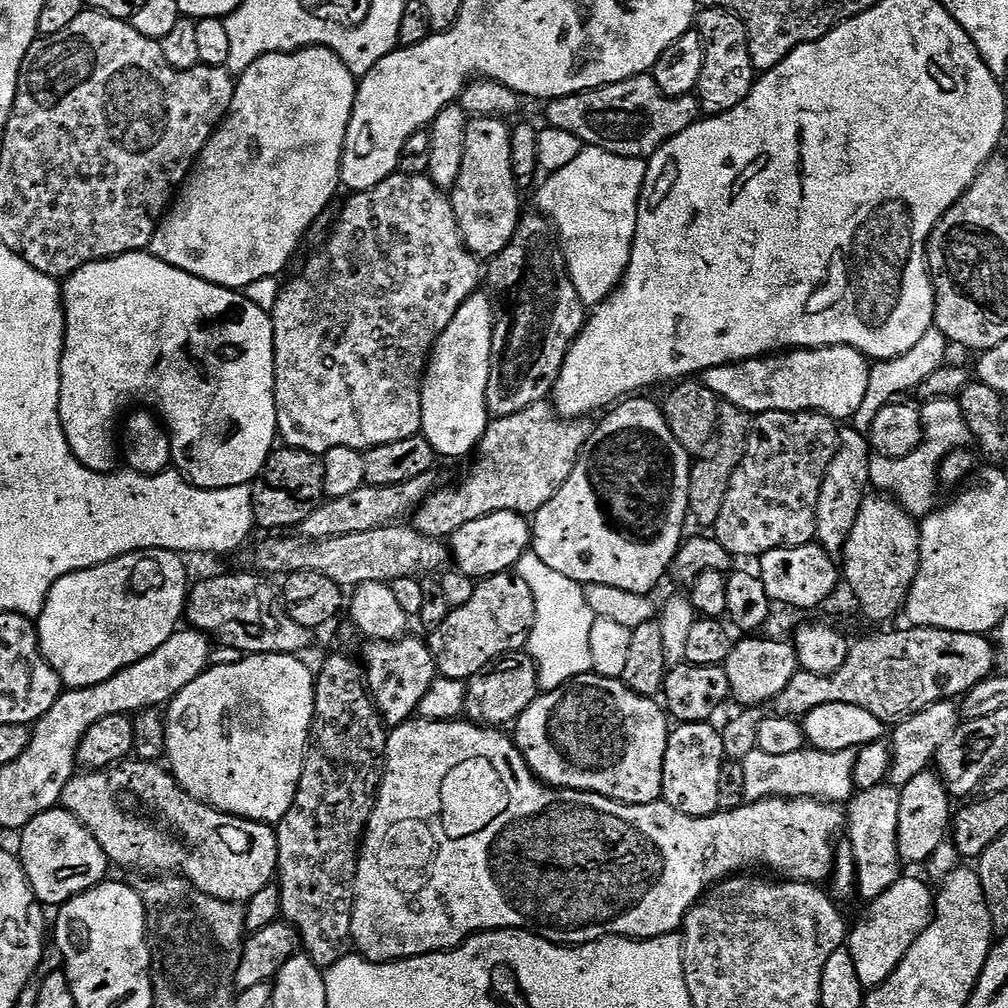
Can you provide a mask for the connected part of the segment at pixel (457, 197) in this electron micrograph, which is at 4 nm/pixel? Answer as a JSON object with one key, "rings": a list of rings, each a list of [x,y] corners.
{"rings":[[[474,116],[466,126],[466,150],[462,153],[462,170],[458,170],[458,182],[450,190],[452,209],[464,239],[464,245],[472,255],[487,262],[502,254],[514,238],[514,230],[520,224],[520,192],[515,172],[511,166],[511,134],[509,127],[499,116]]]}

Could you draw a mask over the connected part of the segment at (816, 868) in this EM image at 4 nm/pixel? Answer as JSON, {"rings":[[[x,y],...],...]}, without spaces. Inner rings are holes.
{"rings":[[[413,718],[404,724],[399,724],[398,727],[391,729],[388,732],[388,749],[385,751],[383,759],[383,773],[380,781],[379,791],[375,798],[375,808],[372,811],[372,816],[368,820],[367,829],[363,835],[362,843],[359,846],[358,863],[355,865],[354,879],[354,899],[350,904],[350,936],[361,953],[365,957],[371,958],[376,962],[392,962],[397,958],[411,958],[419,956],[421,953],[438,952],[441,950],[451,950],[464,943],[469,936],[479,934],[485,930],[527,930],[535,935],[544,937],[545,940],[550,940],[554,944],[561,946],[579,946],[582,944],[590,944],[593,940],[602,940],[608,938],[651,938],[653,936],[666,936],[675,933],[677,929],[684,923],[685,916],[688,911],[705,895],[706,890],[720,883],[721,880],[729,879],[733,874],[743,873],[745,870],[752,870],[755,864],[764,863],[766,867],[773,868],[773,873],[779,874],[781,877],[789,880],[803,880],[805,884],[819,885],[821,882],[827,881],[834,872],[834,859],[832,860],[832,843],[836,840],[836,835],[841,835],[842,829],[846,824],[846,816],[843,811],[835,803],[821,802],[813,799],[795,799],[789,800],[786,798],[760,798],[757,799],[757,804],[751,802],[745,803],[739,808],[731,810],[721,810],[715,812],[713,816],[687,816],[678,810],[674,810],[663,799],[655,800],[653,804],[619,804],[616,800],[611,800],[605,796],[599,796],[593,792],[565,792],[563,790],[548,790],[545,791],[545,796],[540,800],[540,788],[542,789],[541,781],[533,776],[532,771],[528,769],[528,763],[524,761],[524,756],[521,755],[516,748],[516,741],[511,735],[503,736],[503,731],[497,730],[492,726],[481,726],[471,722],[433,722],[423,718]]]}

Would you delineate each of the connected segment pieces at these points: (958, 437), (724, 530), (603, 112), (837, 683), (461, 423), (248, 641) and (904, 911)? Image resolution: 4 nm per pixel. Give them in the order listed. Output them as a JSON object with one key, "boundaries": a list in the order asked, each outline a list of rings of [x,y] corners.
{"boundaries":[[[[929,400],[920,408],[920,421],[924,427],[922,442],[908,456],[895,460],[873,453],[870,462],[870,484],[877,493],[891,494],[911,516],[923,518],[937,507],[936,484],[941,483],[940,468],[952,452],[969,447],[972,435],[966,426],[959,403],[951,400]]],[[[823,412],[759,413],[748,432],[746,454],[730,478],[714,539],[733,558],[759,558],[770,550],[813,543],[818,498],[837,443],[837,421]]],[[[650,74],[603,84],[601,88],[576,92],[573,96],[557,96],[547,101],[546,108],[547,123],[574,134],[581,145],[639,160],[654,155],[666,141],[682,134],[682,130],[695,124],[702,116],[699,99],[695,95],[668,96]]],[[[913,628],[908,632],[884,632],[881,636],[868,636],[851,645],[846,662],[829,676],[819,676],[813,672],[798,670],[794,678],[790,678],[790,686],[782,690],[774,701],[774,712],[778,716],[803,718],[818,706],[831,704],[849,704],[862,706],[862,710],[870,710],[874,718],[883,720],[885,725],[895,726],[901,720],[910,718],[932,704],[942,700],[955,701],[963,697],[974,686],[988,679],[997,671],[996,649],[987,635],[978,632],[951,632],[937,628]]],[[[477,290],[458,306],[450,326],[436,340],[420,389],[420,430],[437,457],[475,453],[488,429],[486,386],[490,382],[493,338],[494,301],[487,291]]],[[[251,571],[233,576],[212,576],[191,585],[186,605],[186,620],[197,632],[203,632],[217,645],[233,648],[245,654],[294,656],[304,654],[313,633],[298,626],[285,610],[279,591],[271,588],[263,575]]],[[[901,876],[878,899],[871,901],[862,924],[849,931],[846,947],[857,969],[858,980],[867,989],[880,985],[901,964],[910,946],[929,927],[934,919],[934,892],[918,878]]]]}

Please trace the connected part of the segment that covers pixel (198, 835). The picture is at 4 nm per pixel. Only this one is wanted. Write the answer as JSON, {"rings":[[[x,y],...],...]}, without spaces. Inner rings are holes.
{"rings":[[[129,758],[122,764],[94,771],[81,771],[72,777],[66,786],[62,807],[74,818],[82,822],[94,834],[98,846],[108,856],[113,865],[120,868],[133,868],[136,872],[156,874],[179,874],[207,896],[216,900],[231,900],[243,905],[258,890],[273,883],[278,869],[278,842],[276,828],[271,824],[261,824],[258,820],[244,820],[241,816],[230,816],[219,812],[202,800],[196,800],[176,783],[171,771],[165,770],[156,762],[139,758]]]}

